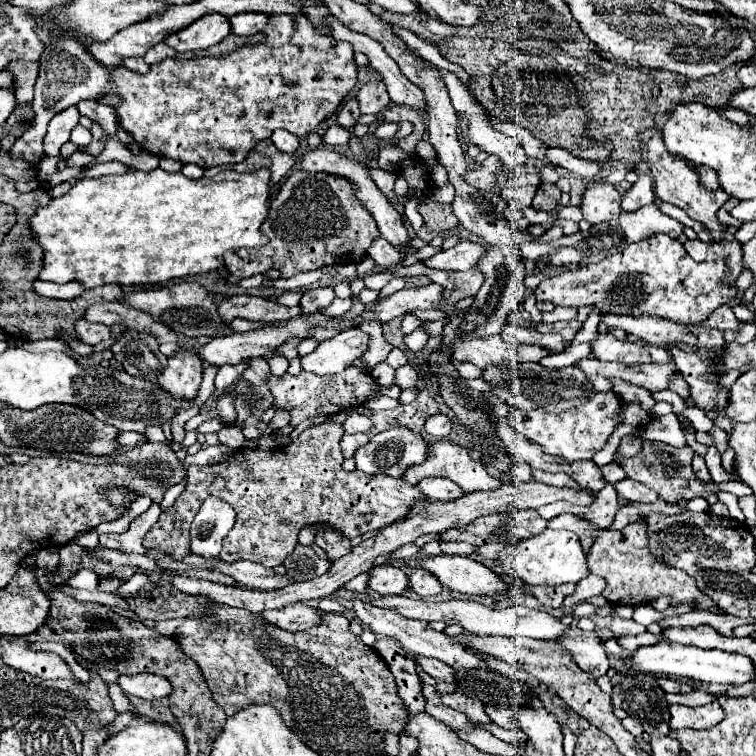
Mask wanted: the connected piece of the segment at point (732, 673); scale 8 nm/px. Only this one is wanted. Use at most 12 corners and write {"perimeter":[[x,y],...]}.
{"perimeter":[[681,643],[641,645],[625,659],[639,673],[741,685],[753,661]]}

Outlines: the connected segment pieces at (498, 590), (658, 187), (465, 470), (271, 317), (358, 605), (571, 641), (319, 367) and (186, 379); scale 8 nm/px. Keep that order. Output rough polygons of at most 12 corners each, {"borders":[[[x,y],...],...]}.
{"borders":[[[423,557],[451,591],[489,597],[507,593],[495,571],[471,557]],[[659,131],[639,133],[641,159],[655,195],[705,223],[721,241],[715,213],[729,199],[723,189],[699,187],[683,159],[665,149]],[[451,441],[431,443],[429,457],[401,479],[447,477],[465,493],[493,491],[503,481]],[[235,295],[219,305],[219,317],[253,321],[291,319],[299,307],[265,297]],[[351,597],[363,625],[407,651],[437,657],[455,671],[481,659],[429,623]],[[569,631],[563,645],[593,677],[609,669],[595,631]],[[353,327],[301,357],[303,371],[335,375],[367,351]],[[191,345],[169,359],[159,387],[197,397],[203,367]]]}

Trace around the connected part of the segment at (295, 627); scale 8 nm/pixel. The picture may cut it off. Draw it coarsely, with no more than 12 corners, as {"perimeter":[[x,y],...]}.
{"perimeter":[[303,603],[263,611],[261,617],[285,631],[305,631],[321,613]]}

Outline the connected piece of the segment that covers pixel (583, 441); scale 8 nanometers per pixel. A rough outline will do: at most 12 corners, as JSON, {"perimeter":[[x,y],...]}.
{"perimeter":[[597,393],[561,413],[509,409],[513,427],[569,461],[591,459],[619,423]]}

